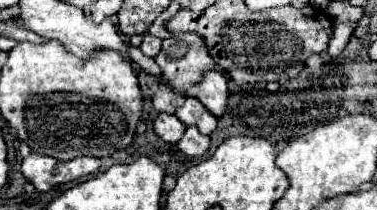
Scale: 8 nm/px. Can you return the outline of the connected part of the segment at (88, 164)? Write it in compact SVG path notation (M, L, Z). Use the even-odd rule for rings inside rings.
M31 152L21 164L21 172L37 190L47 192L49 188L53 188L57 184L65 184L65 182L77 180L81 176L89 176L89 174L97 172L99 166L101 166L99 158L79 156L69 162L61 162L53 156Z

